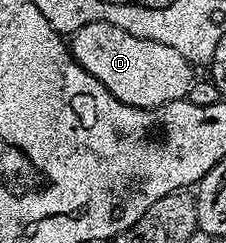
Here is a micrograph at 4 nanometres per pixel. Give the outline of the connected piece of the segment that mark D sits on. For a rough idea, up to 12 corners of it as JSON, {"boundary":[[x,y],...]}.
{"boundary":[[87,24],[71,53],[111,96],[182,101],[194,67],[175,48]]}

